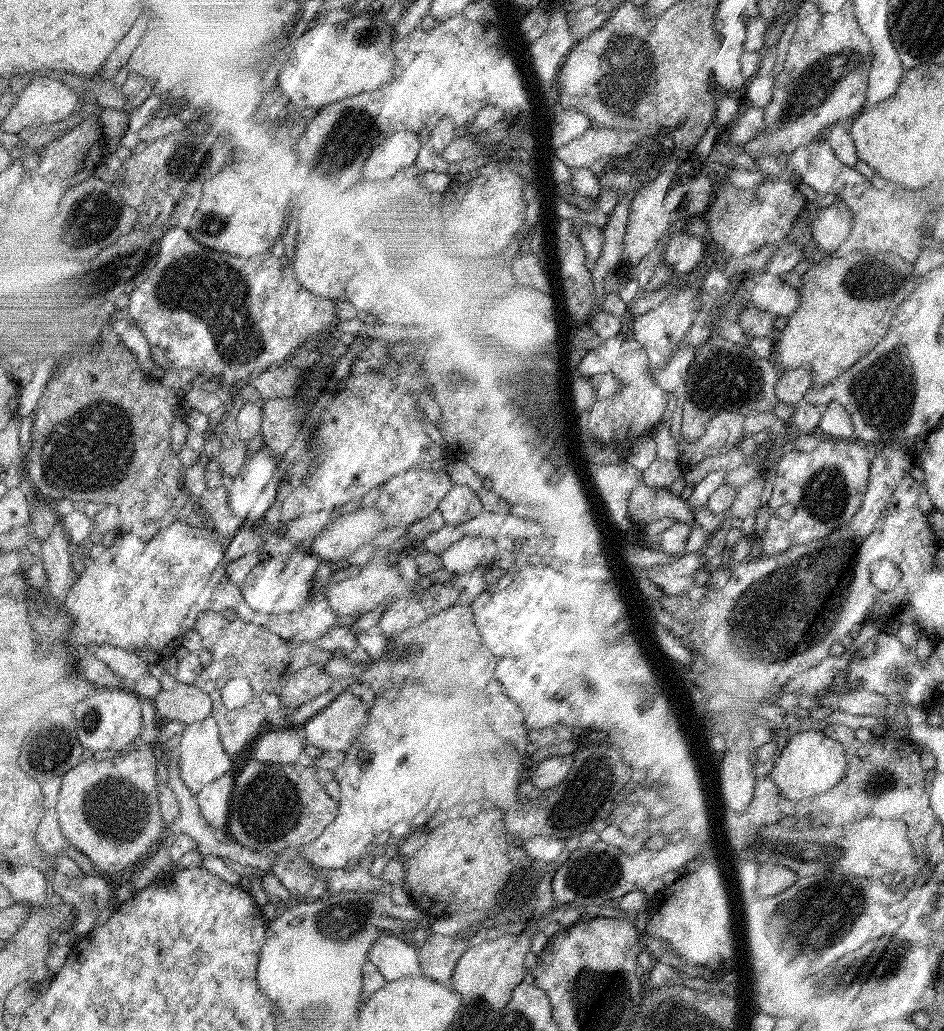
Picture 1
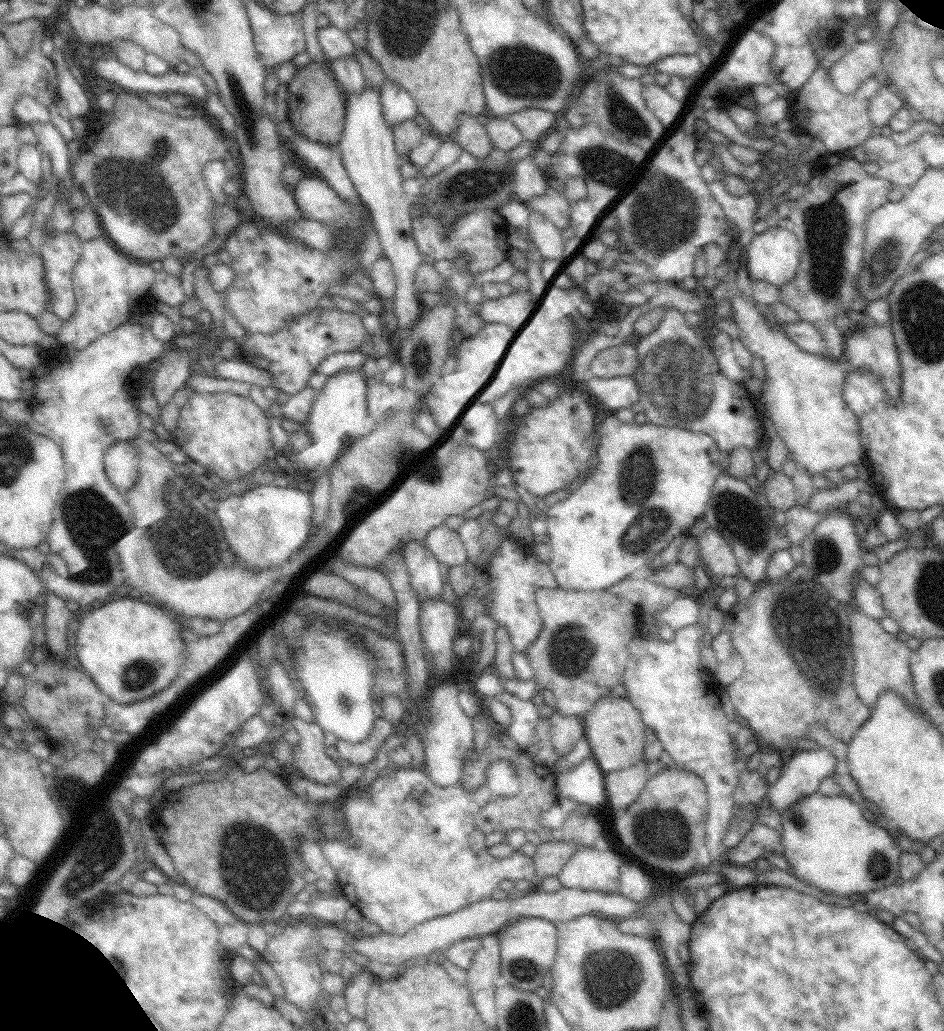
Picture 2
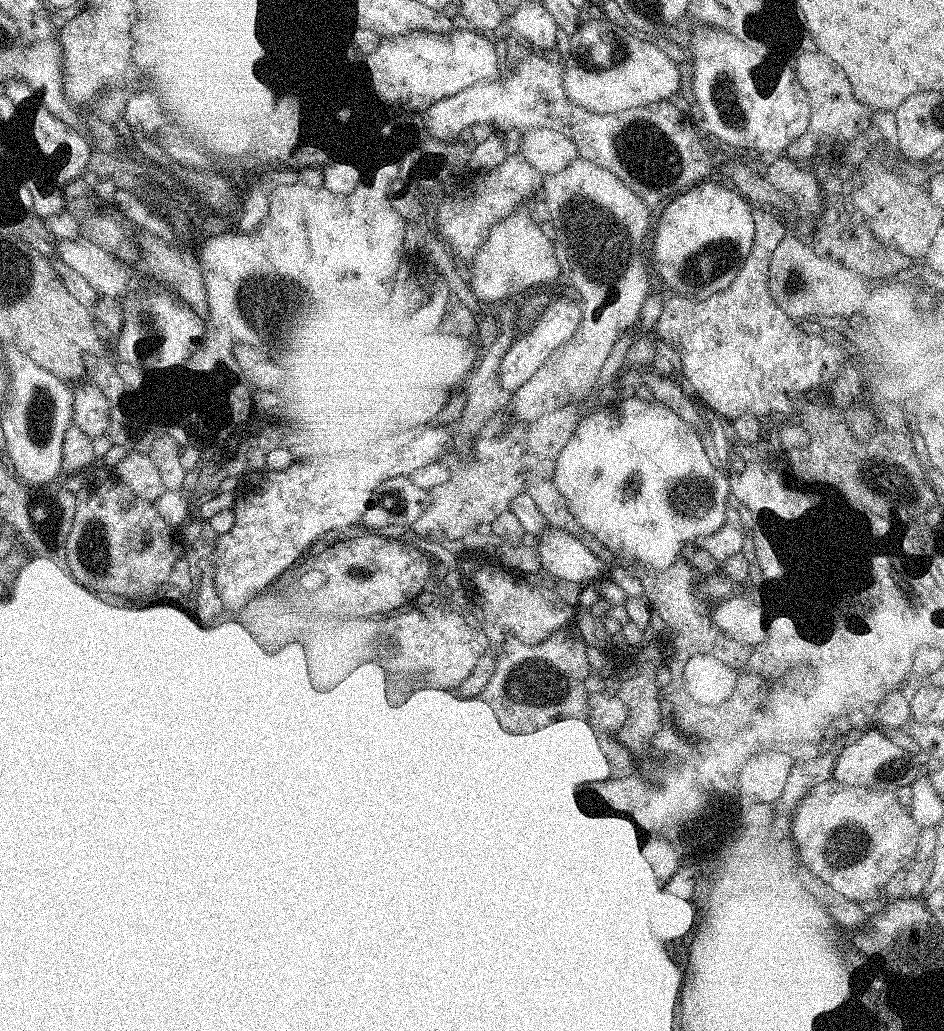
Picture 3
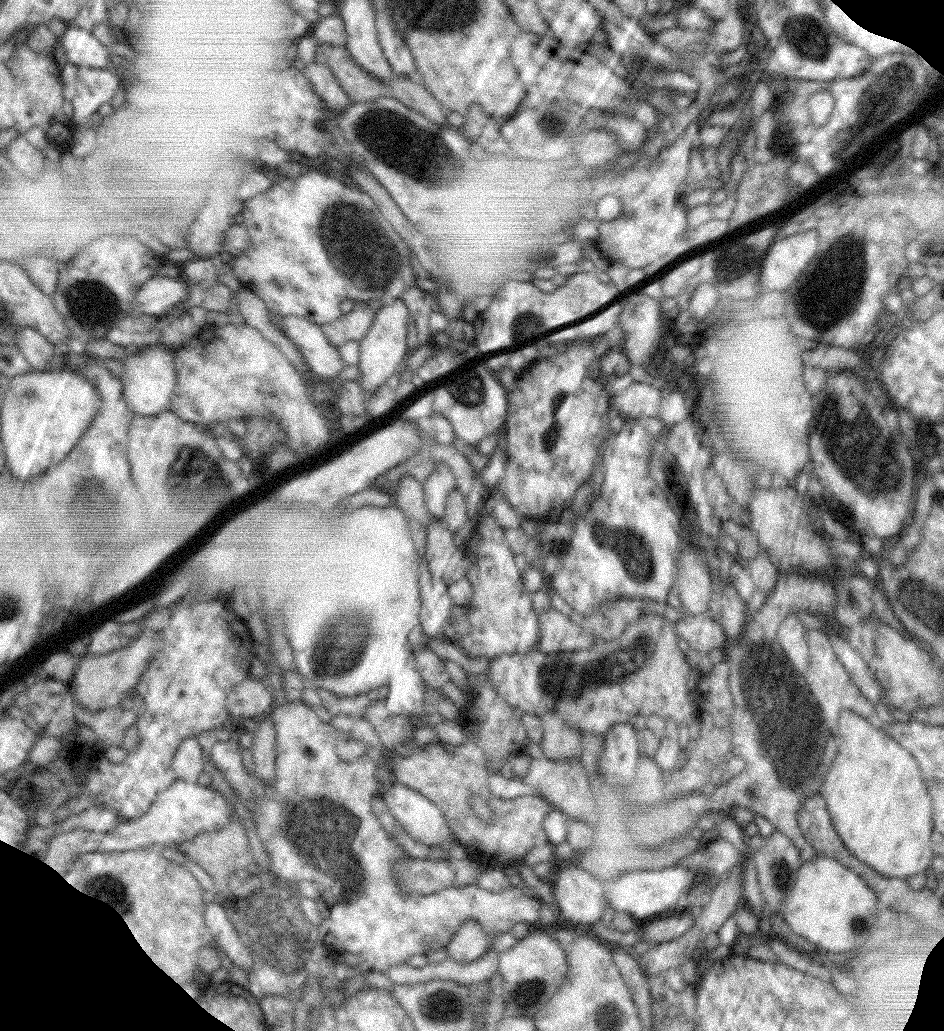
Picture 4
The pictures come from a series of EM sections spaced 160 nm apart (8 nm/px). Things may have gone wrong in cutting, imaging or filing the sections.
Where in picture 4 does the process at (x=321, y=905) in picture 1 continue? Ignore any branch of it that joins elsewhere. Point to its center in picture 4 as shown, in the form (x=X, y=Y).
(x=828, y=905)

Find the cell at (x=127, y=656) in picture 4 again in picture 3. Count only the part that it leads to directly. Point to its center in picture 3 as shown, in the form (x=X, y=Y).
(x=909, y=322)

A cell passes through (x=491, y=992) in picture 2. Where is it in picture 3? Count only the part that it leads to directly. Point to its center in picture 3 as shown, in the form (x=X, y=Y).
(x=893, y=711)

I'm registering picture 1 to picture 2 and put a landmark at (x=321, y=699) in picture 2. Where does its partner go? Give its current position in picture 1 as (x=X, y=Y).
(x=260, y=448)

